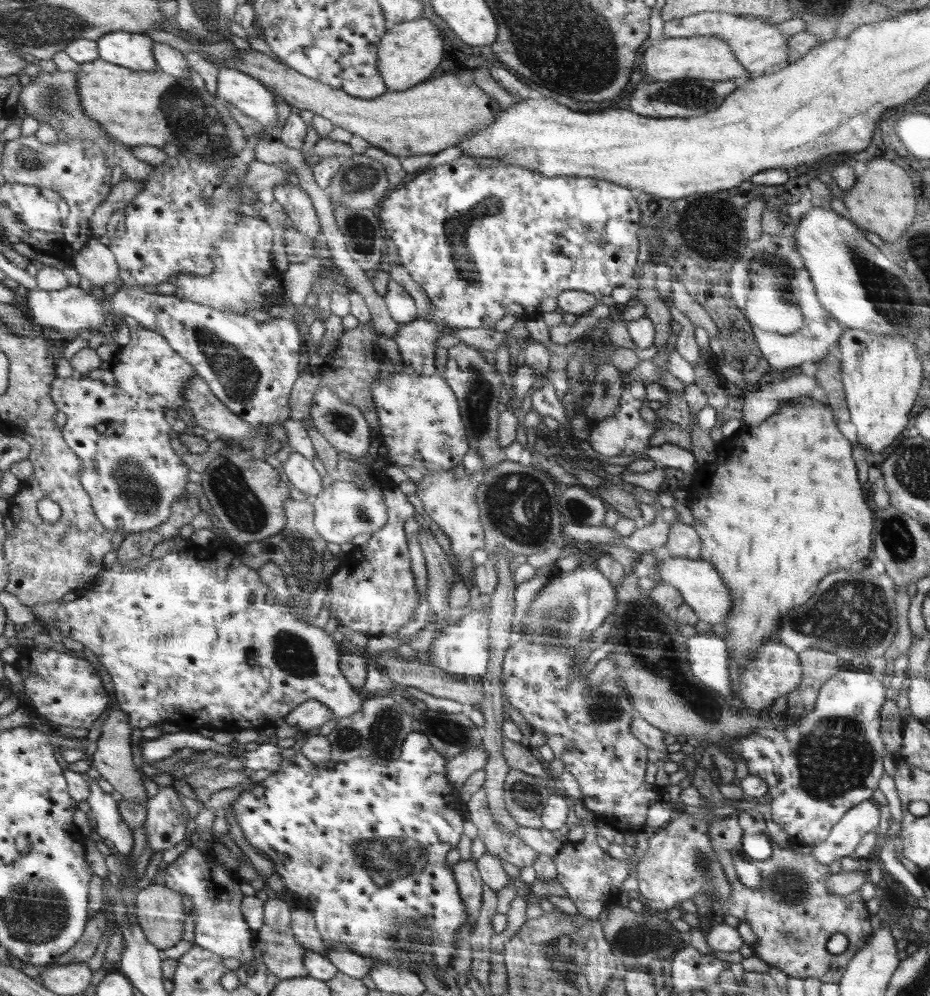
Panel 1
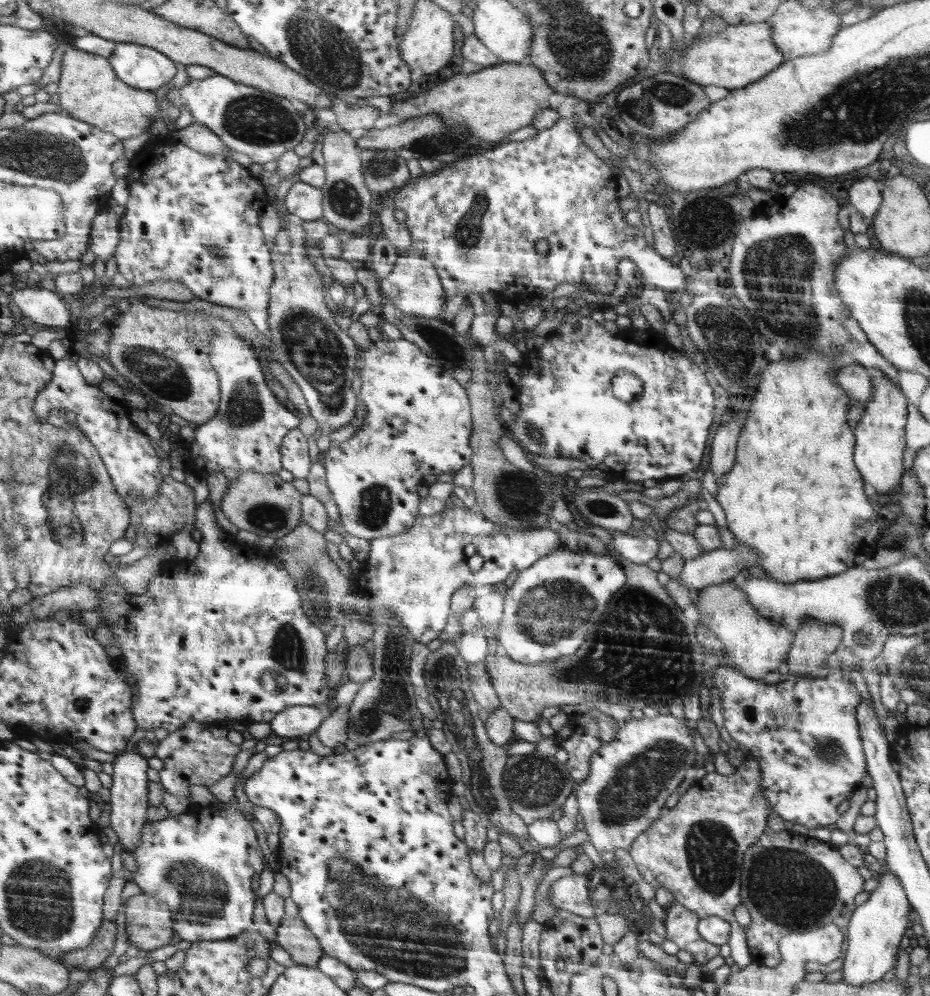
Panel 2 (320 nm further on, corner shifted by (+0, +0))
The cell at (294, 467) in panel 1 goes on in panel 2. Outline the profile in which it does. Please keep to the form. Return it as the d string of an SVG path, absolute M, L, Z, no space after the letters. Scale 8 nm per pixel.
M293 428L282 444L282 465L294 478L308 477L311 461L306 436L298 428Z

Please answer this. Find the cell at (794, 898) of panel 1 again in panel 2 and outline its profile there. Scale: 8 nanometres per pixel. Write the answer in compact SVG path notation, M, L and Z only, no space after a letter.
M766 828L765 834L745 852L742 868L741 904L751 916L745 930L752 963L777 967L783 962L778 948L782 937L831 923L844 935L842 954L837 961L818 966L816 972L828 974L842 970L849 920L857 908L855 898L863 891L865 879L840 855L838 848L808 835Z

